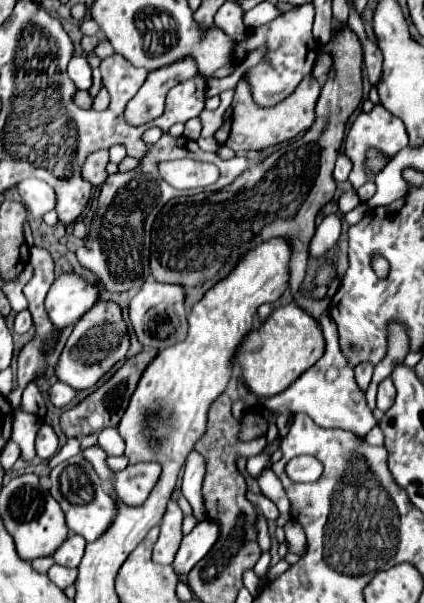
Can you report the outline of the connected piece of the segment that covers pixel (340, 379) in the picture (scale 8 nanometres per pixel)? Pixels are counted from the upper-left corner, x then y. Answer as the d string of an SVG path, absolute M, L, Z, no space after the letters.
M326 310L319 318L319 323L326 337L326 353L324 357L320 357L320 361L316 361L316 365L312 365L312 369L304 371L288 389L284 389L282 393L278 393L276 397L266 397L266 399L258 399L254 397L248 387L244 385L242 377L236 377L236 385L238 385L238 397L254 407L254 405L262 405L268 411L276 411L276 413L306 413L316 425L320 427L338 427L338 429L348 429L360 437L364 437L374 425L378 425L378 421L374 419L372 411L366 405L364 393L358 389L356 381L354 381L354 371L348 369L348 363L344 361L340 347L338 347L338 327L331 317L329 310Z

